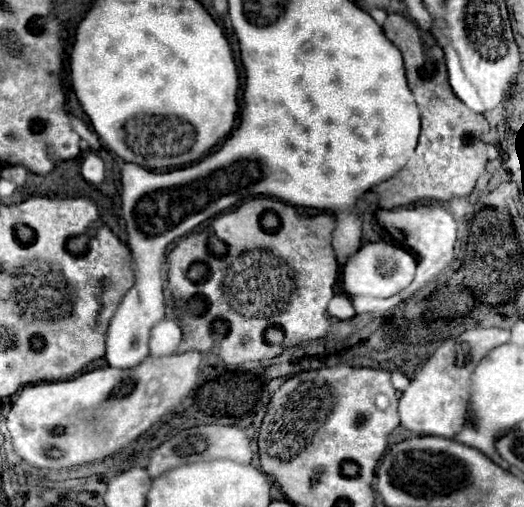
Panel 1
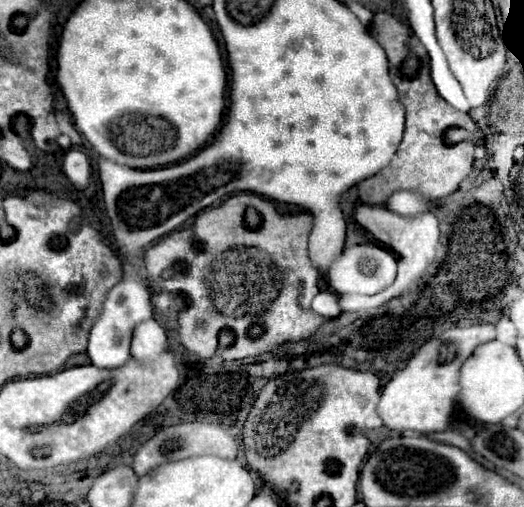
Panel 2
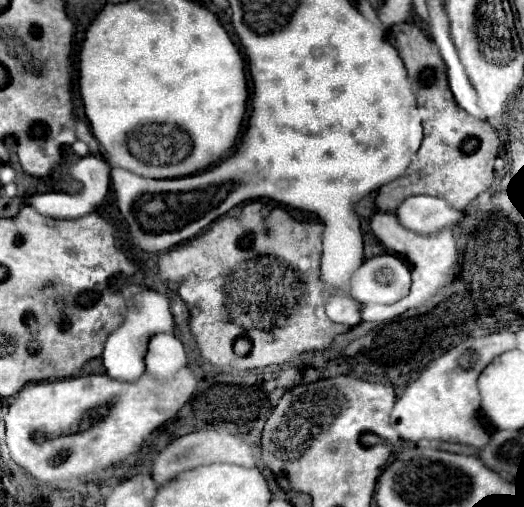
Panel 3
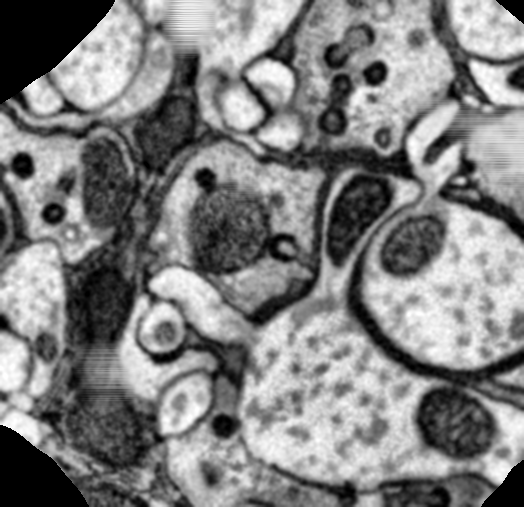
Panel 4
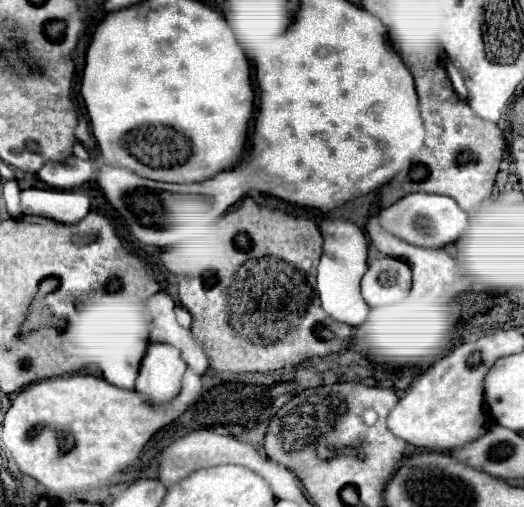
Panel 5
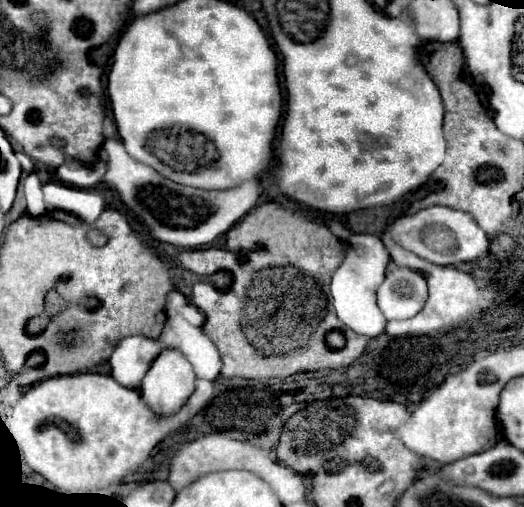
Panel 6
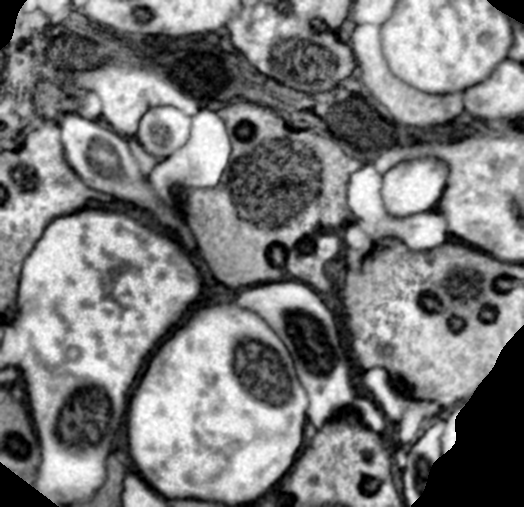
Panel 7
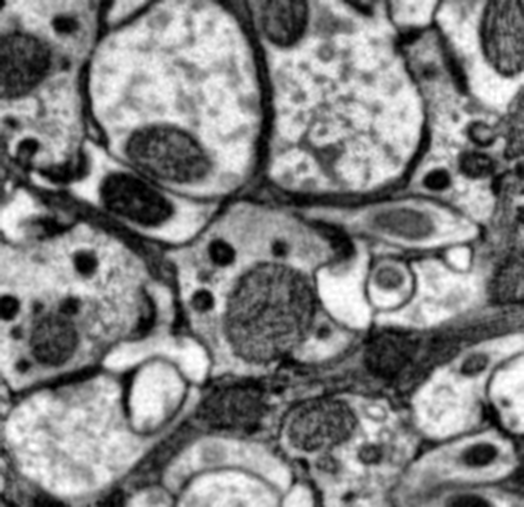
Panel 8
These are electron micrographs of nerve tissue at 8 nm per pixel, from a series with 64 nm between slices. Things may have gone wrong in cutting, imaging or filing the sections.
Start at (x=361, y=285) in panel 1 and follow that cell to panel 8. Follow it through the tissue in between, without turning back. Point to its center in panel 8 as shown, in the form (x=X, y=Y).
(x=391, y=282)

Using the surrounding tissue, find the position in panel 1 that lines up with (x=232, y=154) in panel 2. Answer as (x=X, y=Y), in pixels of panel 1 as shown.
(x=249, y=157)

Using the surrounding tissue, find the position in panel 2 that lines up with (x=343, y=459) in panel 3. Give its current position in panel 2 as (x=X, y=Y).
(x=327, y=451)

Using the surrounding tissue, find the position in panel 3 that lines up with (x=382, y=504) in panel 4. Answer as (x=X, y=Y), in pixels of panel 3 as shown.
(x=377, y=1)

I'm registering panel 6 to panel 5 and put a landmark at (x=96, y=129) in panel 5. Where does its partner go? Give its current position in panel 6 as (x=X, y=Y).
(x=119, y=127)

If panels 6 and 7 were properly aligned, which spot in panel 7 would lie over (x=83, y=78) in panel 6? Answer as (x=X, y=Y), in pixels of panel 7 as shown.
(x=306, y=490)

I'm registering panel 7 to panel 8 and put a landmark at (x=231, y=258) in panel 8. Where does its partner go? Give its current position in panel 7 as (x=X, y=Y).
(x=273, y=245)

